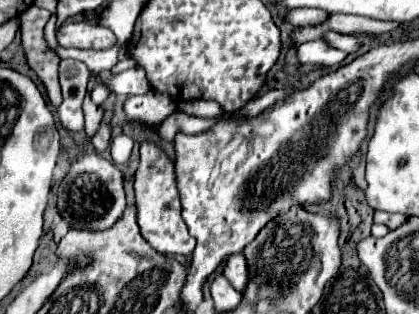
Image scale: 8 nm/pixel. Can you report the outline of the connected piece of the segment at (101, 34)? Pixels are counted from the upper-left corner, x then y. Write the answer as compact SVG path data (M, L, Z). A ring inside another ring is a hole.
M68 22L62 24L56 32L56 40L60 46L68 48L112 48L116 44L116 36L110 28L90 24L90 22Z

